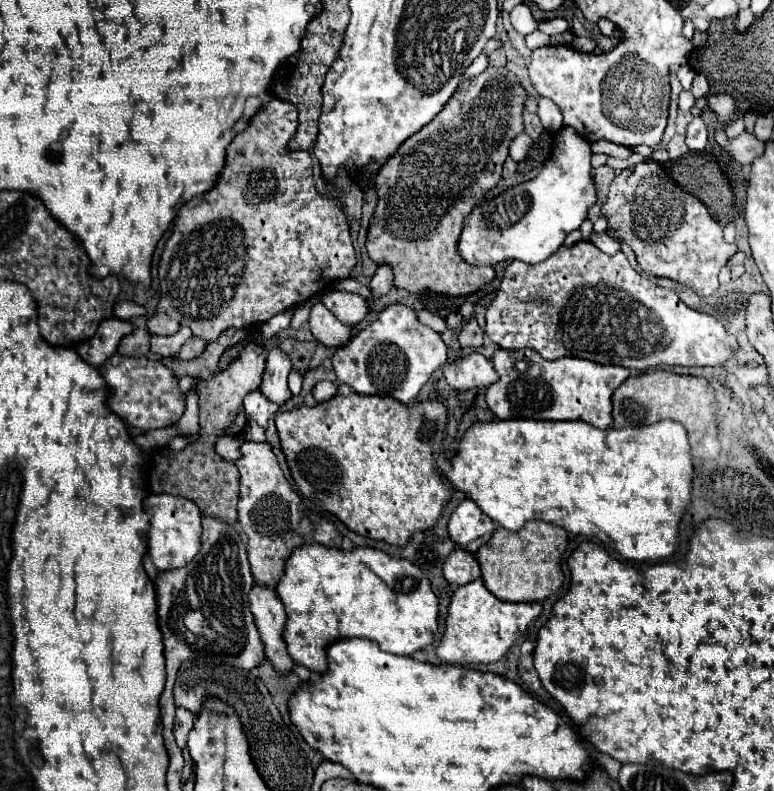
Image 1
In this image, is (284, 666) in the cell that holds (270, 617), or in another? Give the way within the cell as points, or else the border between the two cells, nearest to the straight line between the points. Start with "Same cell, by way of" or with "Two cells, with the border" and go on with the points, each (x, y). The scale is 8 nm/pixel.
Same cell, by way of (272, 641), (282, 652)

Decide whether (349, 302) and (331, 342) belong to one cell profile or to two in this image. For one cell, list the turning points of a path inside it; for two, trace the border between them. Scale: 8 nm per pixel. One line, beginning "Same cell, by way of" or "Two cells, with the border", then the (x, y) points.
Two cells, with the border (321, 302), (345, 325), (361, 325)

